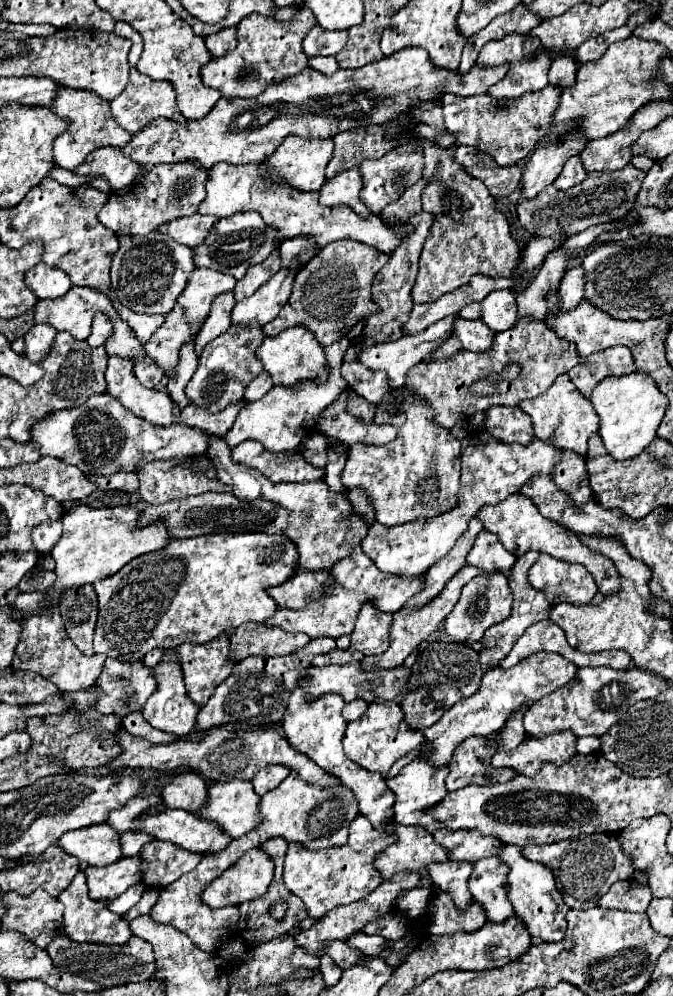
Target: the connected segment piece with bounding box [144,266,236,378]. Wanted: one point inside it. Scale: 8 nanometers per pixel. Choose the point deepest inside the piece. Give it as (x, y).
(191, 309)

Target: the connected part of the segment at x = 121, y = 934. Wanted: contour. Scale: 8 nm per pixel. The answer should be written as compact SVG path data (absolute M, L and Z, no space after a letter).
M78 872L72 880L72 884L58 896L58 900L64 904L64 926L66 934L76 942L100 942L100 944L126 944L126 940L132 936L130 924L124 916L116 916L108 910L108 902L92 900L88 896L86 880L82 880L82 872Z

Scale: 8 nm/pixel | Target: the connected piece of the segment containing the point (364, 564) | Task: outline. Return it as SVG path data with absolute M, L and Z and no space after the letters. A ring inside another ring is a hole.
M360 546L350 556L342 558L330 570L330 574L334 576L334 580L346 578L346 582L338 580L338 588L334 588L330 596L322 596L322 600L310 602L308 608L304 610L290 612L286 608L278 608L276 614L270 620L266 620L266 626L276 626L276 628L282 628L284 632L304 632L310 638L320 638L320 636L338 638L342 634L352 632L360 606L364 602L372 600L374 606L382 612L398 612L406 604L406 600L414 596L418 588L422 588L422 576L414 576L414 580L402 580L400 576L386 576L384 572L378 572L378 566L362 552Z

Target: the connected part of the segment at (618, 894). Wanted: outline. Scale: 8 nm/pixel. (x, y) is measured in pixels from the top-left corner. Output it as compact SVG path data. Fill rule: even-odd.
M620 880L610 886L610 890L598 900L598 906L628 910L628 912L646 912L652 900L652 892L648 886L636 880Z

